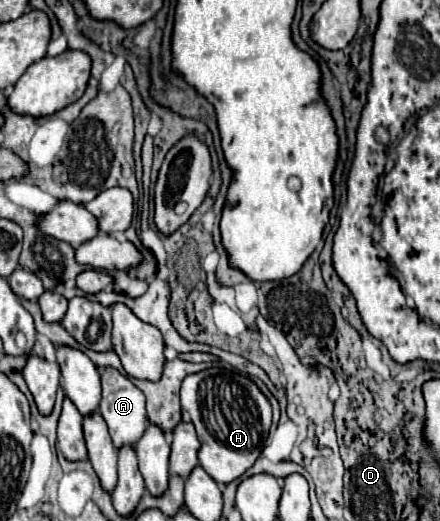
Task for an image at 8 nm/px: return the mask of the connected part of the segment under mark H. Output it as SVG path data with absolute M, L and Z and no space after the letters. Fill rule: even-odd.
M206 369L188 375L182 381L180 403L202 443L198 451L200 465L216 483L228 485L254 465L272 425L272 407L248 377L226 369Z

